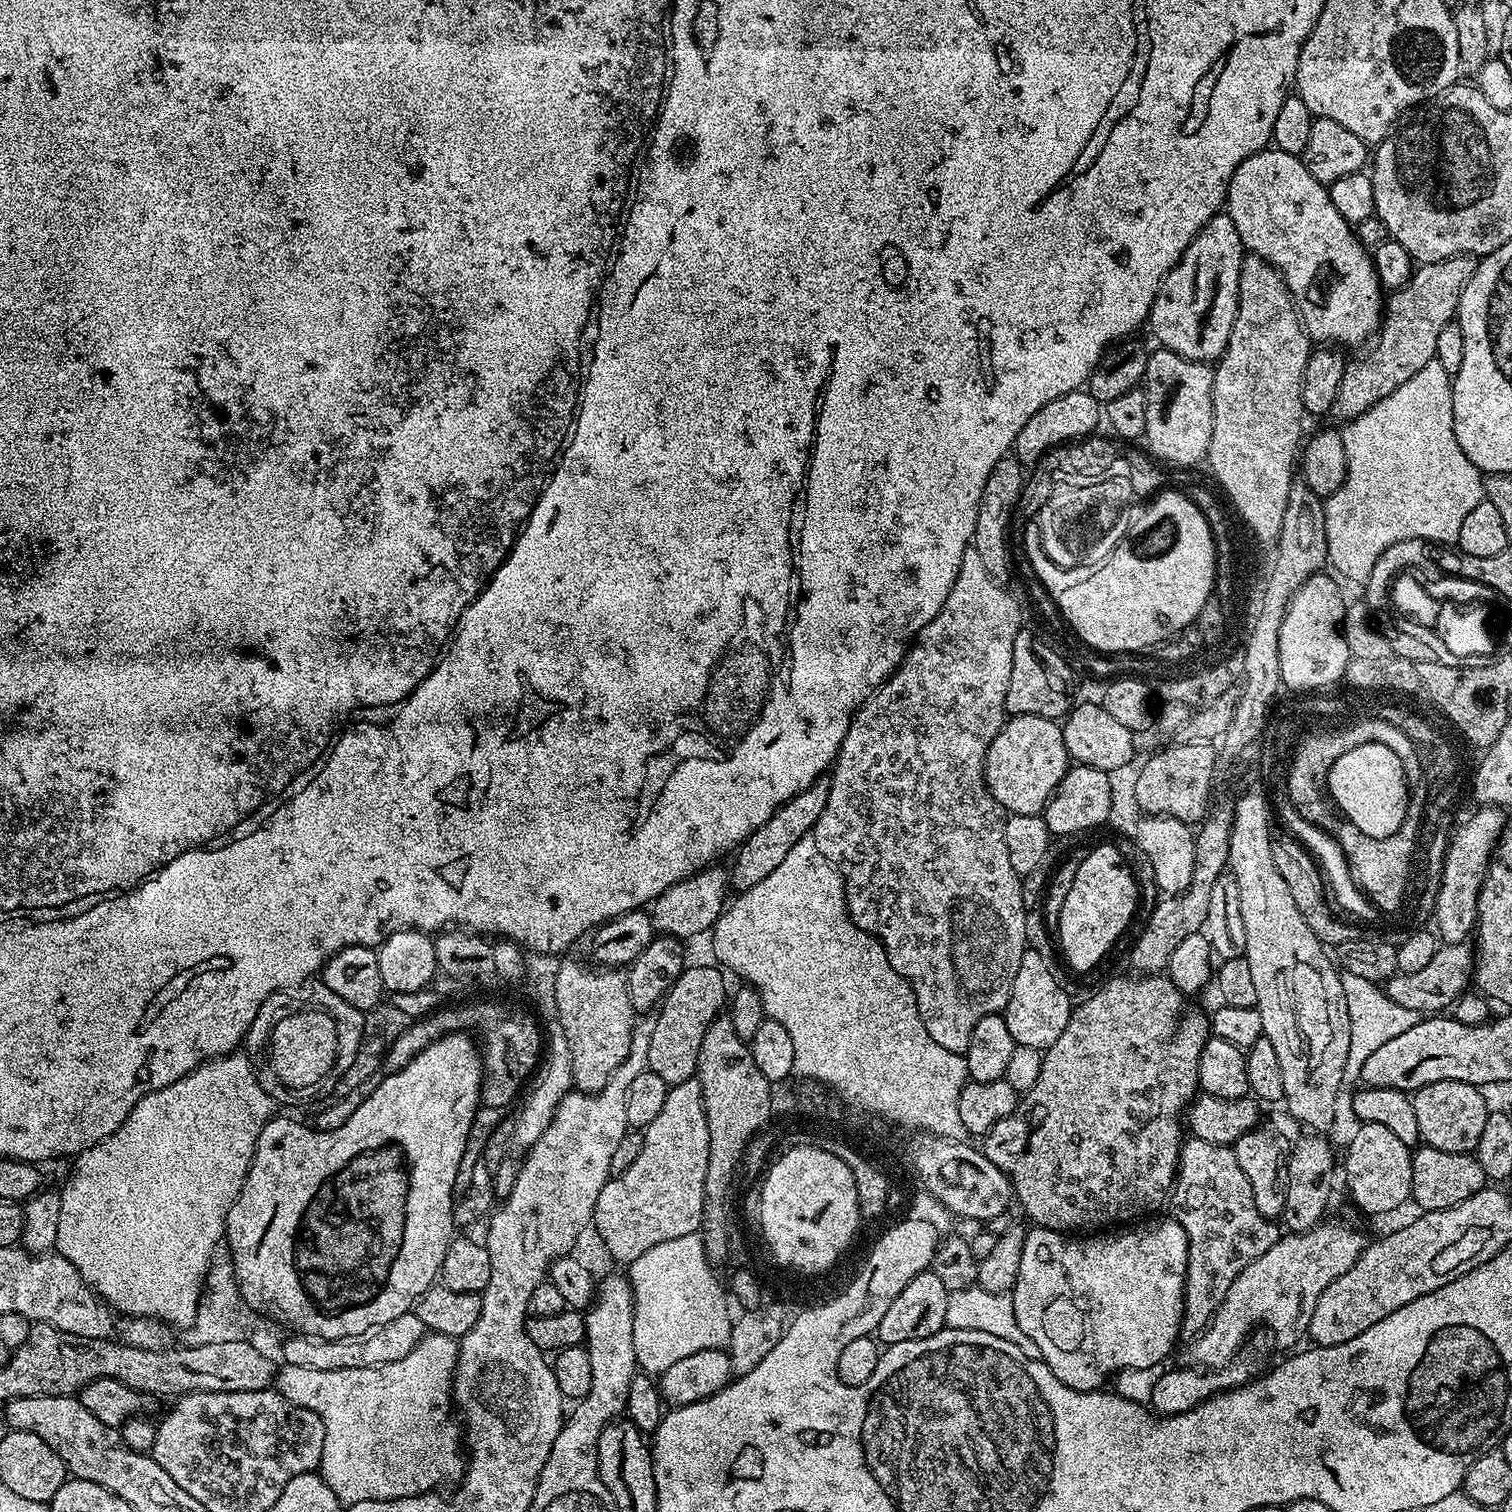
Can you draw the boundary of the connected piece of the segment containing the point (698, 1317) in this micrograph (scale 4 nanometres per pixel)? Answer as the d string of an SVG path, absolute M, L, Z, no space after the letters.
M700 1232L682 1234L682 1238L670 1238L670 1242L662 1242L654 1246L654 1250L646 1250L642 1258L627 1265L626 1275L632 1286L632 1297L636 1303L634 1310L634 1342L639 1367L649 1374L659 1374L670 1370L678 1358L690 1358L690 1354L698 1354L698 1350L707 1348L724 1348L730 1338L733 1313L728 1313L730 1296L720 1285L715 1276L714 1265L706 1258L704 1238Z

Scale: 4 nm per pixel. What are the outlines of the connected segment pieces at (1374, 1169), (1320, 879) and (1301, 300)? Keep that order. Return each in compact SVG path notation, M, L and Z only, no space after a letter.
M1364 1122L1359 1127L1348 1144L1348 1153L1342 1156L1342 1176L1348 1179L1348 1192L1353 1202L1372 1216L1396 1212L1412 1199L1412 1152L1386 1126Z
M1291 834L1273 835L1272 838L1274 863L1278 866L1278 871L1282 874L1287 886L1290 886L1291 897L1294 898L1294 906L1298 906L1298 914L1306 918L1306 926L1320 943L1325 946L1335 946L1342 942L1350 942L1354 938L1362 935L1360 928L1355 928L1352 924L1347 924L1344 920L1339 920L1332 913L1333 905L1330 903L1329 893L1326 891L1326 879L1317 863L1316 857L1312 855L1300 841Z
M1269 146L1246 158L1232 175L1226 215L1234 222L1234 226L1238 226L1238 234L1245 249L1280 270L1298 305L1305 331L1313 341L1324 346L1345 344L1348 348L1356 348L1359 344L1367 345L1379 332L1386 292L1376 273L1373 257L1354 231L1353 225L1334 206L1326 185L1318 182L1318 178L1306 170L1301 157Z

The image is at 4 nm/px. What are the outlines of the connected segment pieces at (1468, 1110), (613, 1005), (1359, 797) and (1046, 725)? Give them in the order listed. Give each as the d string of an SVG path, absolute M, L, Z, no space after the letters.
M1430 1082L1430 1086L1422 1086L1418 1091L1411 1093L1414 1115L1418 1118L1420 1139L1429 1148L1446 1150L1447 1152L1475 1153L1478 1138L1482 1138L1482 1129L1486 1127L1486 1118L1490 1105L1484 1101L1484 1096L1479 1087L1466 1082Z
M568 960L561 968L555 969L556 981L554 982L554 998L558 1006L558 1019L570 1046L572 1059L572 1082L579 1091L601 1092L610 1082L610 1076L630 1054L630 1042L634 1027L634 1013L630 1006L630 990L628 977L620 968L606 968L591 966L587 968L576 960Z
M1380 744L1343 749L1340 754L1332 761L1327 787L1337 809L1370 839L1391 836L1406 818L1410 797L1410 783L1403 762L1391 748Z
M1012 716L994 742L990 742L990 750L984 759L984 781L1005 813L1038 816L1069 767L1064 729L1057 721L1041 716Z

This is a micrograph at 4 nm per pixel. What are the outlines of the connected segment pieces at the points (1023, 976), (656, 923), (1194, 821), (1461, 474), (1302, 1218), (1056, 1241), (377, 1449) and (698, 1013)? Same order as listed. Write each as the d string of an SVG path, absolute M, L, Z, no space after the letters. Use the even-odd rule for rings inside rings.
M1026 950L1022 954L1022 966L1018 966L1018 974L1014 974L1014 986L1010 990L1008 1004L1002 1013L1006 1026L1010 1030L1010 1038L1014 1038L1017 1045L1047 1050L1051 1044L1058 1042L1058 1034L1062 1034L1062 1030L1066 1030L1066 1022L1070 1022L1074 1000L1068 997L1068 992L1060 985L1059 978L1052 973L1052 966L1049 960L1042 958L1042 954L1031 950Z
M709 866L686 877L682 882L670 886L650 905L652 931L661 936L677 936L679 940L691 941L691 936L711 933L716 919L726 907L724 895L730 892L730 876L720 866Z
M1173 743L1171 747L1154 753L1137 774L1136 785L1132 788L1136 804L1141 813L1149 816L1169 816L1189 826L1199 825L1210 811L1208 799L1212 796L1216 775L1217 749L1211 743Z
M1432 360L1410 382L1402 382L1394 394L1382 398L1382 402L1343 429L1348 473L1339 490L1323 501L1328 564L1336 567L1337 577L1367 581L1381 554L1399 540L1431 540L1440 546L1451 545L1458 538L1458 530L1462 530L1466 514L1485 499L1484 476L1466 458L1454 430L1452 381L1453 377L1442 370L1440 363ZM1396 452L1416 452L1416 460L1400 460Z
M1304 1134L1299 1141L1295 1141L1292 1153L1288 1159L1288 1185L1286 1186L1286 1206L1284 1207L1284 1215L1282 1224L1289 1233L1299 1234L1308 1232L1311 1228L1316 1227L1325 1219L1324 1211L1328 1208L1328 1203L1332 1200L1332 1187L1336 1184L1336 1176L1338 1180L1338 1156L1332 1153L1332 1144L1327 1140L1324 1134Z
M1171 1218L1152 1220L1149 1224L1139 1224L1125 1227L1128 1228L1125 1232L1116 1232L1113 1236L1088 1234L1081 1238L1076 1234L1055 1232L1039 1226L1029 1227L1024 1233L1022 1266L1018 1266L1018 1282L1010 1293L1014 1302L1014 1318L1018 1318L1018 1326L1022 1326L1022 1334L1026 1334L1026 1338L1030 1338L1032 1348L1038 1353L1039 1359L1043 1360L1044 1365L1066 1386L1079 1392L1095 1392L1103 1389L1124 1368L1164 1364L1167 1361L1167 1356L1172 1352L1172 1347L1176 1344L1176 1339L1181 1339L1184 1323L1184 1279L1188 1265L1186 1230L1182 1230L1180 1223Z
M433 1332L425 1334L418 1342L418 1346L414 1346L414 1350L410 1350L410 1354L406 1354L406 1358L402 1358L398 1362L386 1362L373 1368L347 1368L346 1370L306 1370L284 1364L277 1371L274 1381L275 1391L279 1392L285 1400L297 1404L299 1408L310 1410L322 1418L324 1445L322 1446L318 1475L326 1482L326 1486L330 1486L330 1490L334 1490L334 1494L339 1498L341 1504L347 1506L367 1500L397 1500L398 1498L421 1496L424 1492L443 1489L443 1484L453 1483L452 1485L455 1485L463 1480L466 1467L466 1448L462 1443L461 1425L454 1419L452 1402L452 1375L456 1372L456 1356L459 1353L459 1343L453 1337Z
M704 964L698 965L697 968L685 967L684 973L673 982L668 995L664 997L655 1013L656 1025L654 1034L650 1034L648 1068L669 1086L681 1084L695 1077L702 1038L712 1021L721 1015L725 1007L725 973L719 967L711 967L707 968Z

